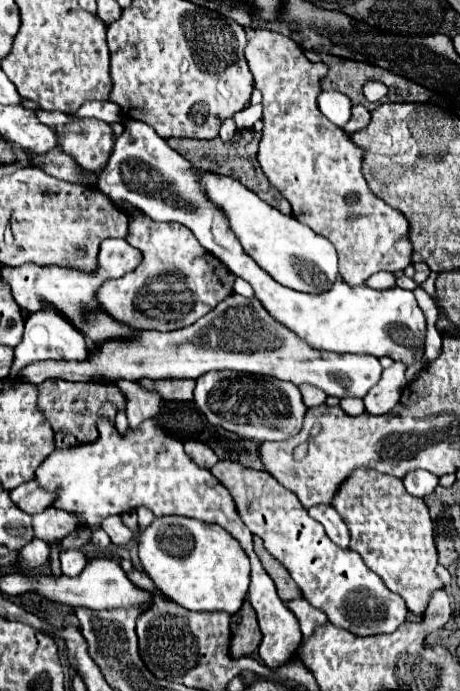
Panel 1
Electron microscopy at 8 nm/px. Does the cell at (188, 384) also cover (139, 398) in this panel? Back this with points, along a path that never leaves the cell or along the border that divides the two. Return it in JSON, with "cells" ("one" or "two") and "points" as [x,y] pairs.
{"cells":"two","points":[[139,382],[145,389],[158,391],[161,394],[161,397],[165,398],[170,404]]}

